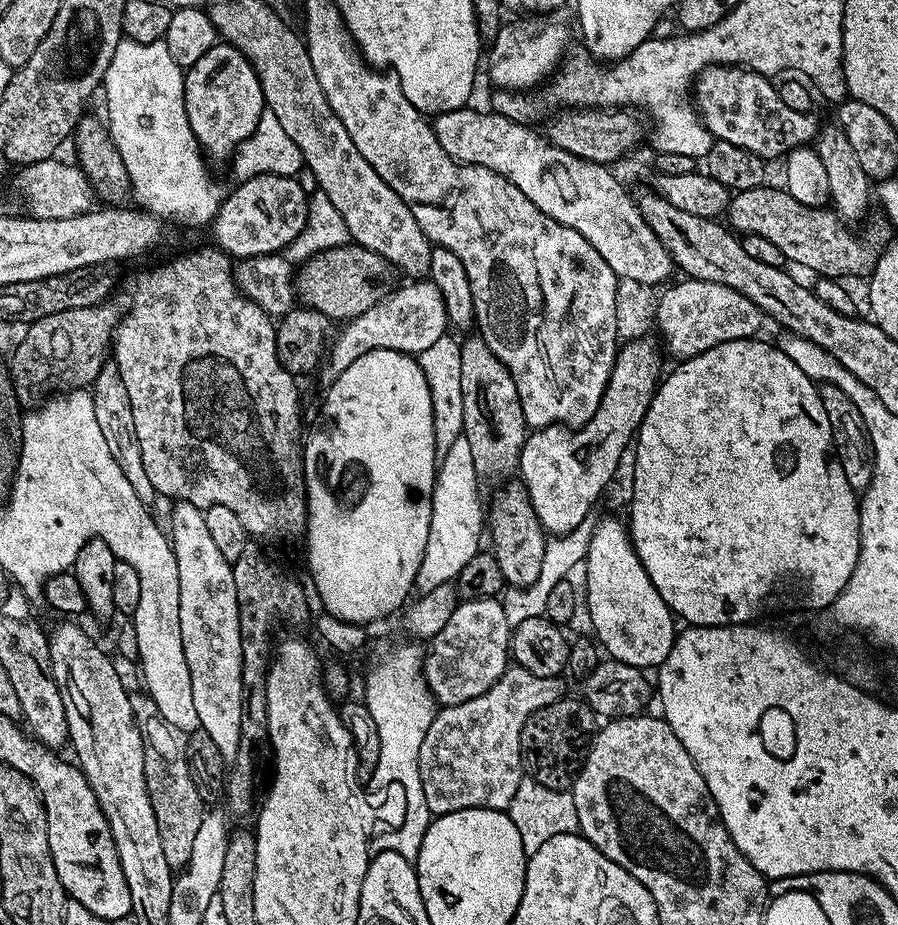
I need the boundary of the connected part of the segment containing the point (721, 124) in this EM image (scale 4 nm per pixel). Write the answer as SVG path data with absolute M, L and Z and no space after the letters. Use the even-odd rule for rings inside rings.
M712 64L697 74L694 81L694 107L713 138L734 142L734 146L742 146L742 150L750 150L765 158L784 158L796 148L811 145L818 135L818 123L811 111L798 113L797 110L790 110L782 102L777 85L769 77L735 64Z

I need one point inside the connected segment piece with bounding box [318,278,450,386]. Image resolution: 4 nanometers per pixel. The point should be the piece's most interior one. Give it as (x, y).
(410, 319)

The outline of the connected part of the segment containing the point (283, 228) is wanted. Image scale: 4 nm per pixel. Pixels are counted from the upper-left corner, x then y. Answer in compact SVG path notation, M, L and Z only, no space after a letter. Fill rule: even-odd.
M260 174L243 180L229 195L223 197L220 208L211 225L210 231L219 250L233 259L239 260L256 255L281 253L305 228L308 217L308 194L304 192L299 179L276 174Z

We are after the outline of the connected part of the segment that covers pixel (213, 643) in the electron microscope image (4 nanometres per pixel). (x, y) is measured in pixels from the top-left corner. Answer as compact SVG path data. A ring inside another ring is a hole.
M185 500L172 507L168 536L178 562L179 630L190 667L191 693L200 728L206 730L226 764L238 754L242 728L244 687L241 684L241 622L233 563L216 549L207 531L203 509Z

